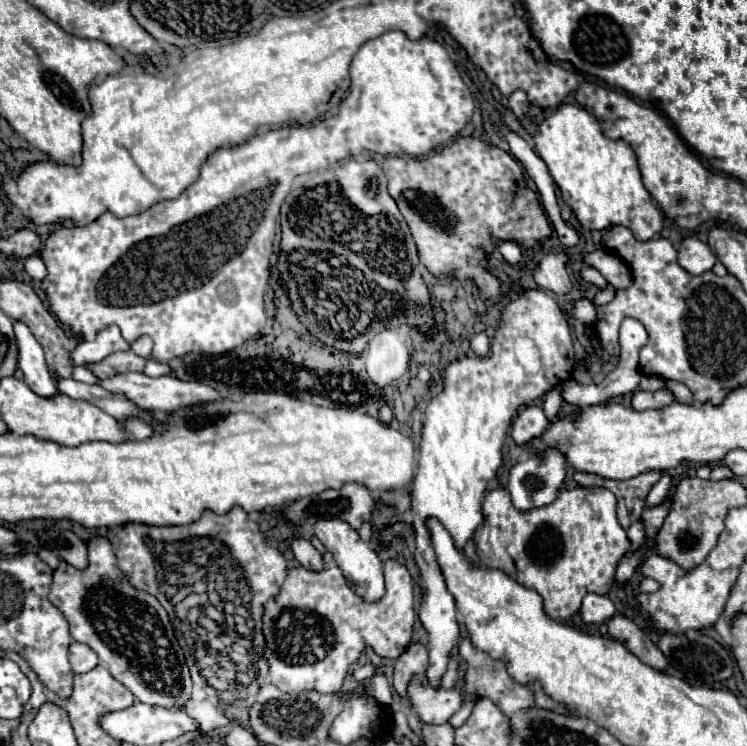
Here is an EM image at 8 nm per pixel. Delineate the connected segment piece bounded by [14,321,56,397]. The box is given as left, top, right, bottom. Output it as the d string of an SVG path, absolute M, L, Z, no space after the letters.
M14 321L14 335L18 339L18 367L24 373L24 381L34 393L52 397L56 393L56 385L46 367L42 345L34 339L32 331L24 323Z

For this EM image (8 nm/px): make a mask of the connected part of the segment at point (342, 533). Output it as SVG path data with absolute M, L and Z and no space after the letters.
M318 521L314 523L314 533L322 541L322 545L334 555L336 565L342 569L344 577L352 583L358 595L366 601L376 601L384 595L384 575L382 575L382 561L378 559L376 551L360 539L358 531L352 529L348 523L342 521Z

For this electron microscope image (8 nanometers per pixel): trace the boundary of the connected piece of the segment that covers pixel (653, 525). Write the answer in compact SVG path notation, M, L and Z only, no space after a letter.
M666 501L666 503L658 505L658 507L652 507L652 509L644 509L644 513L642 513L642 521L644 521L644 527L646 527L650 547L652 547L652 537L656 535L660 523L664 521L668 507L670 507L670 501Z

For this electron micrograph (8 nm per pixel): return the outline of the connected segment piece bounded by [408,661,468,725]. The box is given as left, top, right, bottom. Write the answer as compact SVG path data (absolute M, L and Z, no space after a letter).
M460 661L458 663L458 683L452 689L442 689L442 691L424 687L418 675L412 677L412 681L408 683L408 697L410 697L410 707L420 723L442 725L462 707L466 671L468 671L468 663Z

